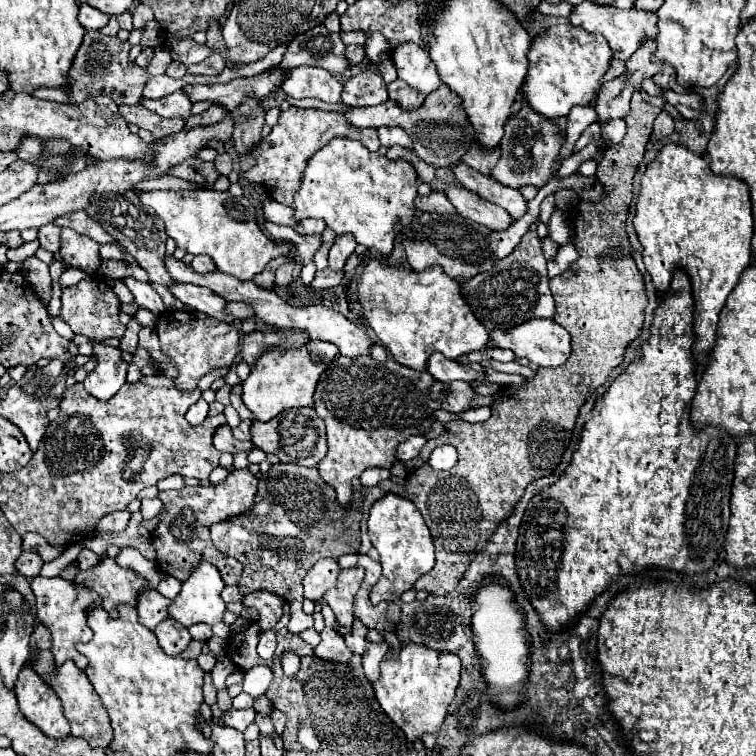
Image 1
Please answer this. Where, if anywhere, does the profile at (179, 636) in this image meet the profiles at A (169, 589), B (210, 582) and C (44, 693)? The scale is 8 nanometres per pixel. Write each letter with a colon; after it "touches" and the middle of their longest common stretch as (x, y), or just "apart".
A: apart
B: touches (177, 621)
C: apart

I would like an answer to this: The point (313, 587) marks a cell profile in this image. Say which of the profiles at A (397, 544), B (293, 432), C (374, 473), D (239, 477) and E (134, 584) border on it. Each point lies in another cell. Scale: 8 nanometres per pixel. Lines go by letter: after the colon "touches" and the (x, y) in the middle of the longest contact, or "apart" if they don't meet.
A: apart
B: apart
C: apart
D: apart
E: apart

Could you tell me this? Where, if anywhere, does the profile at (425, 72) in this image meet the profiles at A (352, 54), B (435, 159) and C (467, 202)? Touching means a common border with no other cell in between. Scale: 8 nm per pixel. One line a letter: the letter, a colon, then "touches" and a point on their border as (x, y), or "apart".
A: apart
B: touches (433, 92)
C: apart

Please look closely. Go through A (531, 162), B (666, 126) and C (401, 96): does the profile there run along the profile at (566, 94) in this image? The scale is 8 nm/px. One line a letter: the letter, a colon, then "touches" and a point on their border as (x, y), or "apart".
A: touches (534, 107)
B: apart
C: apart

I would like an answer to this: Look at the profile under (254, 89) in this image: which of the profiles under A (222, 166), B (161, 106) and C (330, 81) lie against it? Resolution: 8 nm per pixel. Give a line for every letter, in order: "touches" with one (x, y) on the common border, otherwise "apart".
A: apart
B: touches (188, 96)
C: touches (285, 78)

